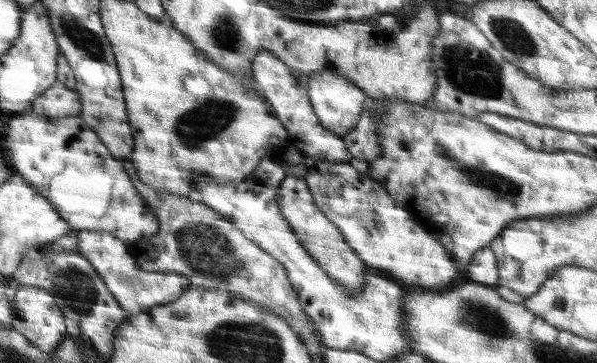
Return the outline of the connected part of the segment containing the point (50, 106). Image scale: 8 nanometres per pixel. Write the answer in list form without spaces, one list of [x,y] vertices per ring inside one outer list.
[[[56,81],[43,94],[36,99],[36,104],[32,104],[32,112],[54,119],[81,115],[83,105],[76,89],[67,88],[64,83]]]

